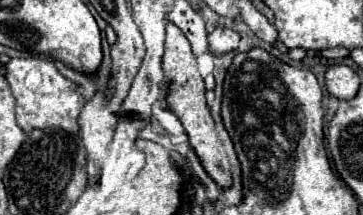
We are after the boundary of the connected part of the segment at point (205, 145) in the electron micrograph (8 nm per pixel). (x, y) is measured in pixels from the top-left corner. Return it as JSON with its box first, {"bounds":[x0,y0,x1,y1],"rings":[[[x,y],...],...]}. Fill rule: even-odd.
{"bounds":[162,22,232,188],"rings":[[[168,22],[168,36],[166,36],[166,52],[162,56],[162,68],[164,68],[164,76],[168,78],[168,96],[166,102],[170,106],[170,110],[180,118],[180,122],[186,128],[186,134],[190,136],[190,144],[196,152],[196,156],[200,158],[204,170],[216,180],[216,184],[220,188],[228,188],[232,184],[230,178],[230,164],[224,152],[224,146],[220,142],[220,138],[216,136],[214,130],[214,120],[210,116],[210,110],[206,106],[206,98],[204,98],[204,80],[196,68],[196,58],[192,54],[190,42],[188,38],[182,34],[182,30],[178,30],[178,26],[174,26],[172,22]]]}

